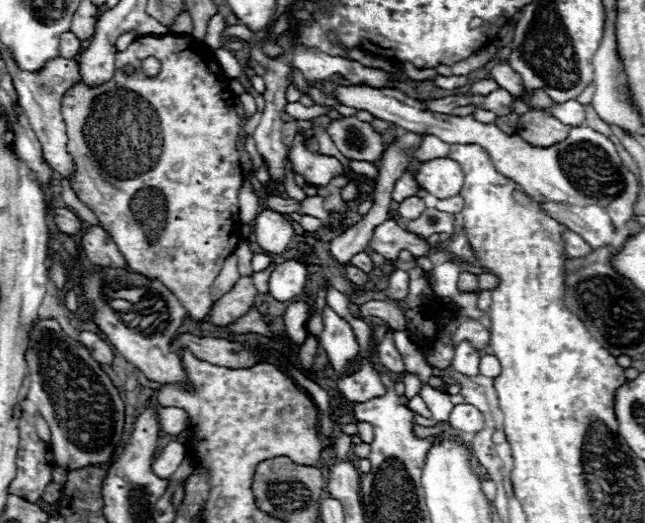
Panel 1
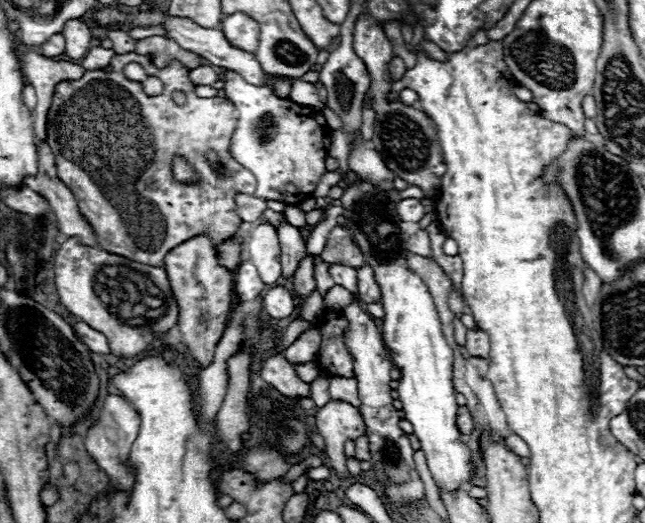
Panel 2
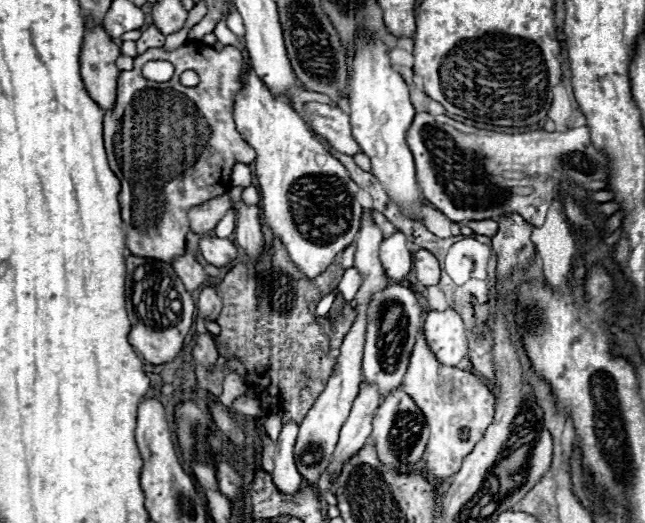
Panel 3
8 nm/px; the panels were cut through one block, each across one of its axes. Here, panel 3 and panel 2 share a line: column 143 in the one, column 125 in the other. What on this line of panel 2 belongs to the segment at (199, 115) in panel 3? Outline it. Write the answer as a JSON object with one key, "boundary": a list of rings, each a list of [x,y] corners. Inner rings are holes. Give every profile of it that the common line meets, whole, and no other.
{"boundary":[[[134,52],[116,54],[110,62],[112,72],[102,70],[88,70],[80,80],[64,80],[56,86],[52,106],[48,110],[46,122],[46,142],[56,158],[58,178],[74,192],[78,202],[78,212],[86,218],[92,226],[94,234],[98,236],[98,246],[106,252],[126,256],[134,262],[150,264],[150,266],[164,266],[164,256],[184,240],[208,232],[214,246],[222,240],[234,236],[242,226],[242,218],[236,212],[234,194],[236,192],[252,192],[256,188],[256,178],[242,168],[230,156],[230,140],[236,130],[238,112],[236,106],[226,98],[198,98],[194,94],[194,84],[188,78],[188,70],[174,62],[168,68],[154,68],[148,56],[140,56]],[[136,62],[144,68],[148,76],[158,76],[164,82],[164,92],[160,96],[146,96],[140,82],[132,82],[124,76],[124,66]],[[172,90],[182,90],[186,94],[186,104],[176,106],[170,98]],[[206,150],[216,150],[218,160],[226,166],[228,176],[218,176],[204,158]],[[180,152],[186,156],[194,170],[200,174],[200,184],[178,184],[172,176],[170,158],[172,154]],[[152,182],[158,184],[158,190],[150,188]],[[112,184],[112,186],[110,186]],[[126,184],[126,186],[116,186]],[[112,200],[112,202],[110,202]]]}

